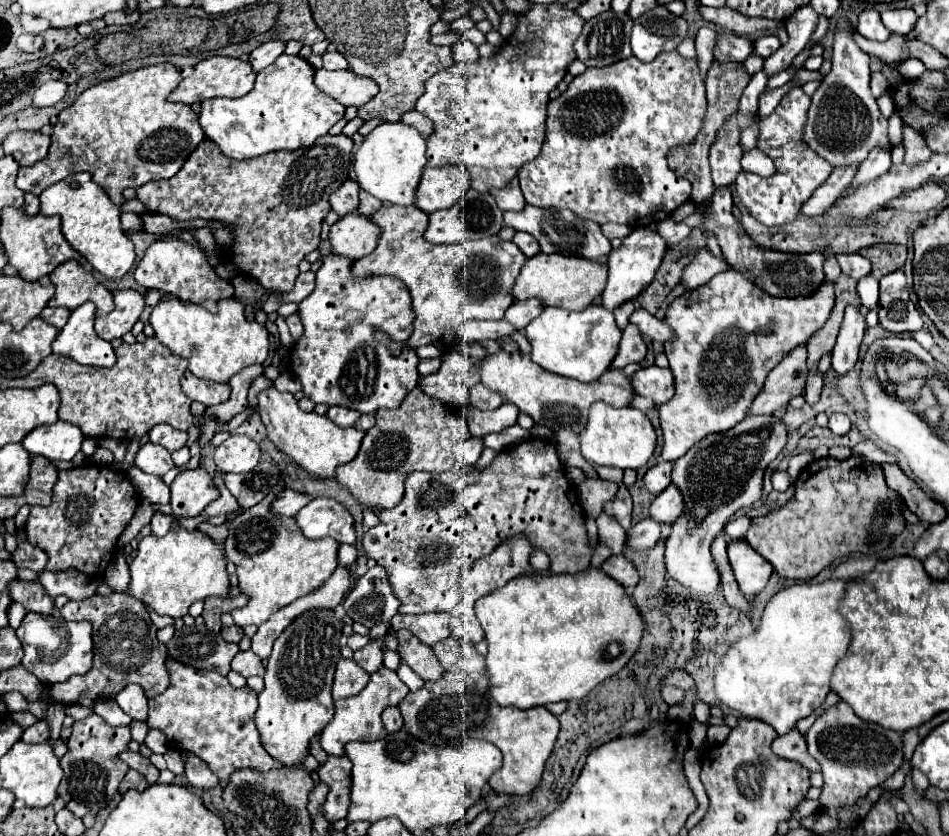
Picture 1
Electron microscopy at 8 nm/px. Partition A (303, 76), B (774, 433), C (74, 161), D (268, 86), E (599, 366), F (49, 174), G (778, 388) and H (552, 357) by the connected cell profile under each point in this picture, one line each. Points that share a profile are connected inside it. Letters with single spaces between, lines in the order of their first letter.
A D
B
C F
E H
G

